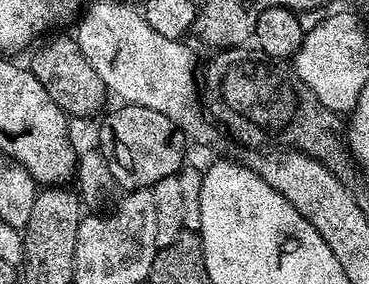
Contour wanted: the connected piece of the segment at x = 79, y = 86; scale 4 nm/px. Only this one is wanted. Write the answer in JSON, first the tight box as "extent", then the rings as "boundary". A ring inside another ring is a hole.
{"extent":[29,34,109,120],"boundary":[[[52,34],[50,38],[43,41],[48,41],[48,43],[40,42],[30,52],[32,55],[29,69],[35,74],[37,81],[45,85],[49,97],[53,97],[53,101],[57,101],[59,108],[72,120],[87,119],[95,114],[98,116],[104,110],[103,102],[109,99],[107,86],[101,81],[101,77],[97,77],[97,69],[93,69],[89,61],[85,61],[81,49],[75,44],[70,34],[54,35]]]}

